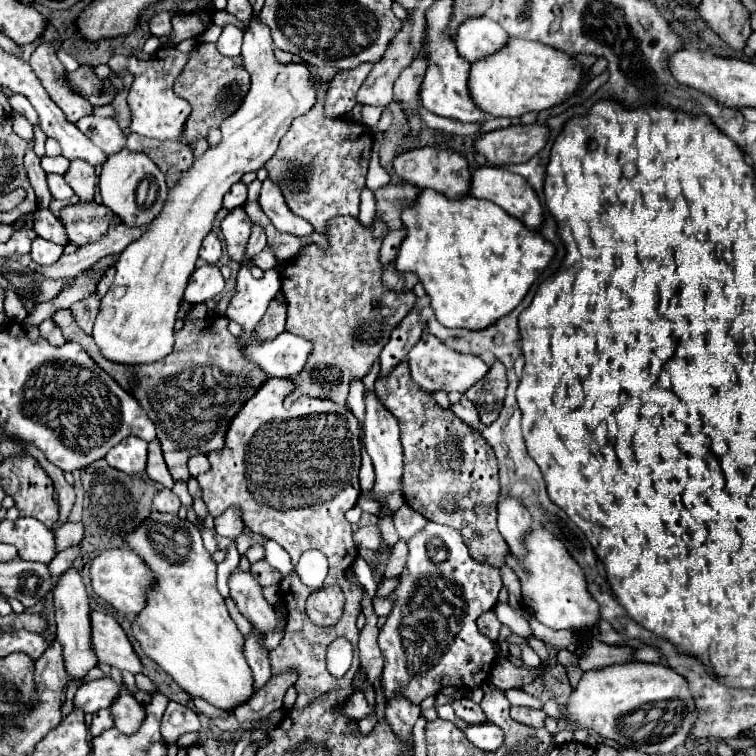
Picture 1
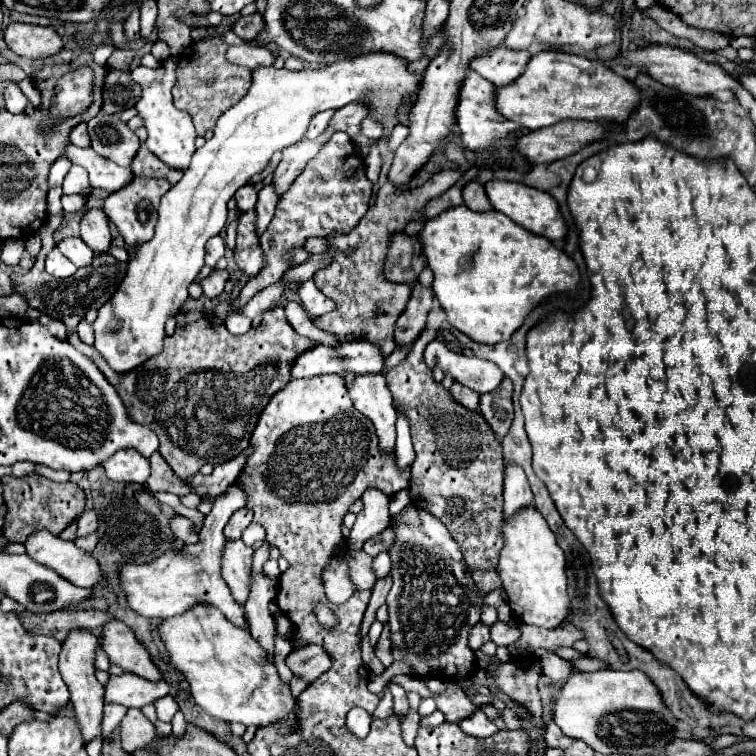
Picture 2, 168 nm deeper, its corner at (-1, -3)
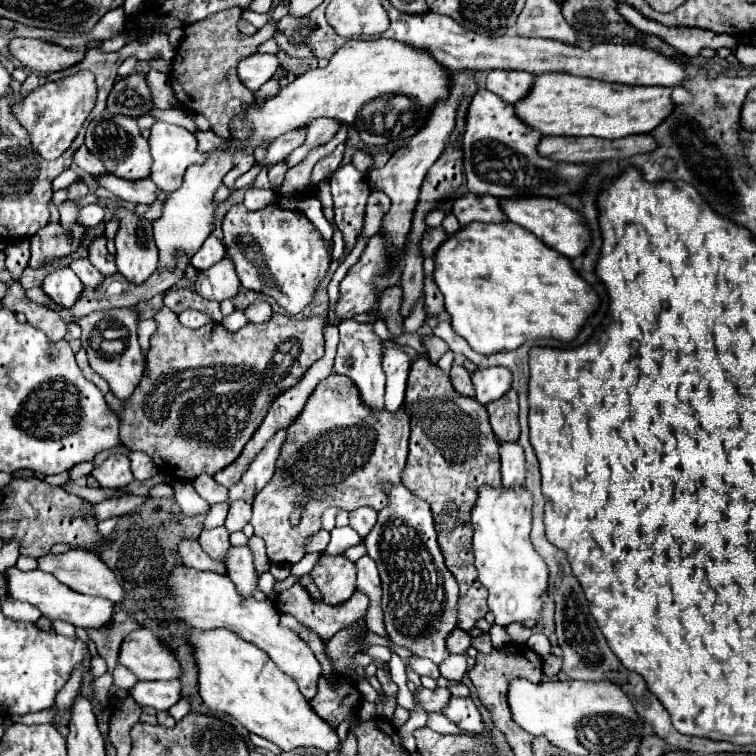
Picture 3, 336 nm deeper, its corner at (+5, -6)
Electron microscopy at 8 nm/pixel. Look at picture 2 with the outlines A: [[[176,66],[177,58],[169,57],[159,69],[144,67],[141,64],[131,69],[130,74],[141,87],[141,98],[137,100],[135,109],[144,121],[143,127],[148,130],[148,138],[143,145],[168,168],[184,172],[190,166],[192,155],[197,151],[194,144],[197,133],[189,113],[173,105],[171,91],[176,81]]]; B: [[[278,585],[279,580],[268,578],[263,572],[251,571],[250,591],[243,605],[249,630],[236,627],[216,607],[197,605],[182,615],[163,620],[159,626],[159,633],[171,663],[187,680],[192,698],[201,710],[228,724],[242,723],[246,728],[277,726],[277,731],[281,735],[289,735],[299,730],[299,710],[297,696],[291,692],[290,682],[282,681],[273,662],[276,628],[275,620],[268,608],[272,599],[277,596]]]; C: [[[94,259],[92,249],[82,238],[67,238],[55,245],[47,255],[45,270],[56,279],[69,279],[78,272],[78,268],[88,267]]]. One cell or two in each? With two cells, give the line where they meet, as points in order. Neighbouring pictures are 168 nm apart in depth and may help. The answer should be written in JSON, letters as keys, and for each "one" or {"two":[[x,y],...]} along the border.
{"A":"one","B":{"two":[[249,630],[252,638],[272,660]]},"C":{"two":[[55,247],[66,257],[77,268]]}}

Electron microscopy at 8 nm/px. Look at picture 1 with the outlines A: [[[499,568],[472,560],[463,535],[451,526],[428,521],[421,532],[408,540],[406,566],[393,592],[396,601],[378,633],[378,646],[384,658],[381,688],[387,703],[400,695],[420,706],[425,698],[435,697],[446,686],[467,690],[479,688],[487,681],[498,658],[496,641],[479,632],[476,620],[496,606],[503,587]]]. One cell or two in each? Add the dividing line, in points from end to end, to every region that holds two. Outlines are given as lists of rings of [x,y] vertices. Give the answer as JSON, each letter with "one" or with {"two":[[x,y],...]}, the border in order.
{"A":"one"}

